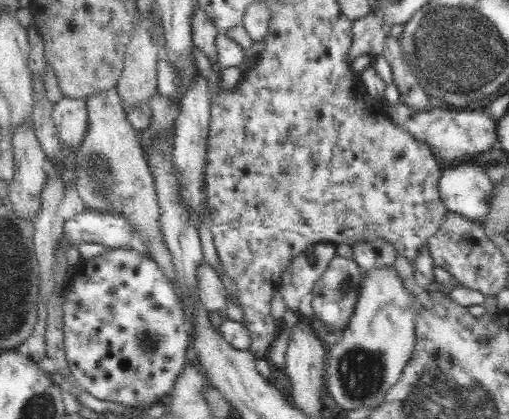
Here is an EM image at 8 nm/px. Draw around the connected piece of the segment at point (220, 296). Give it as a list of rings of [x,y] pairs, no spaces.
[[[201,261],[195,269],[195,286],[198,295],[205,308],[212,313],[215,309],[223,311],[226,307],[227,290],[221,281],[220,275],[209,263]]]

